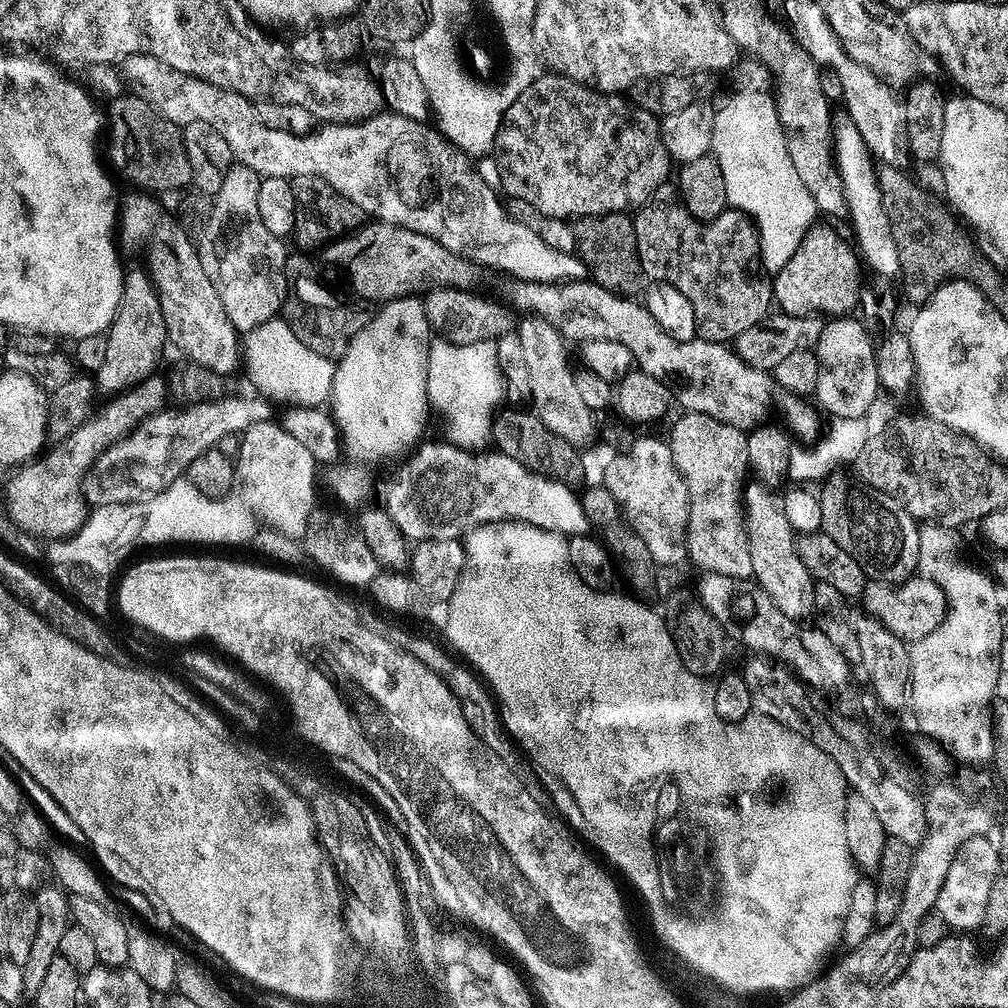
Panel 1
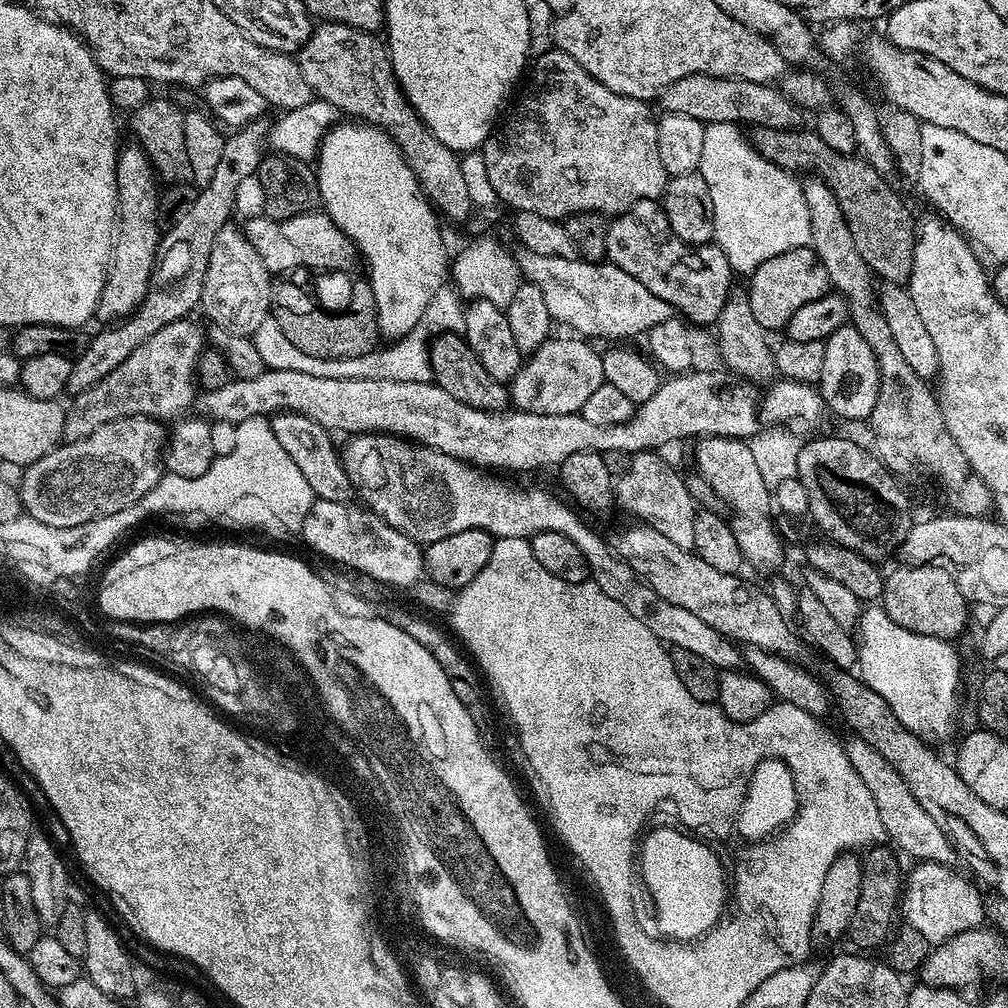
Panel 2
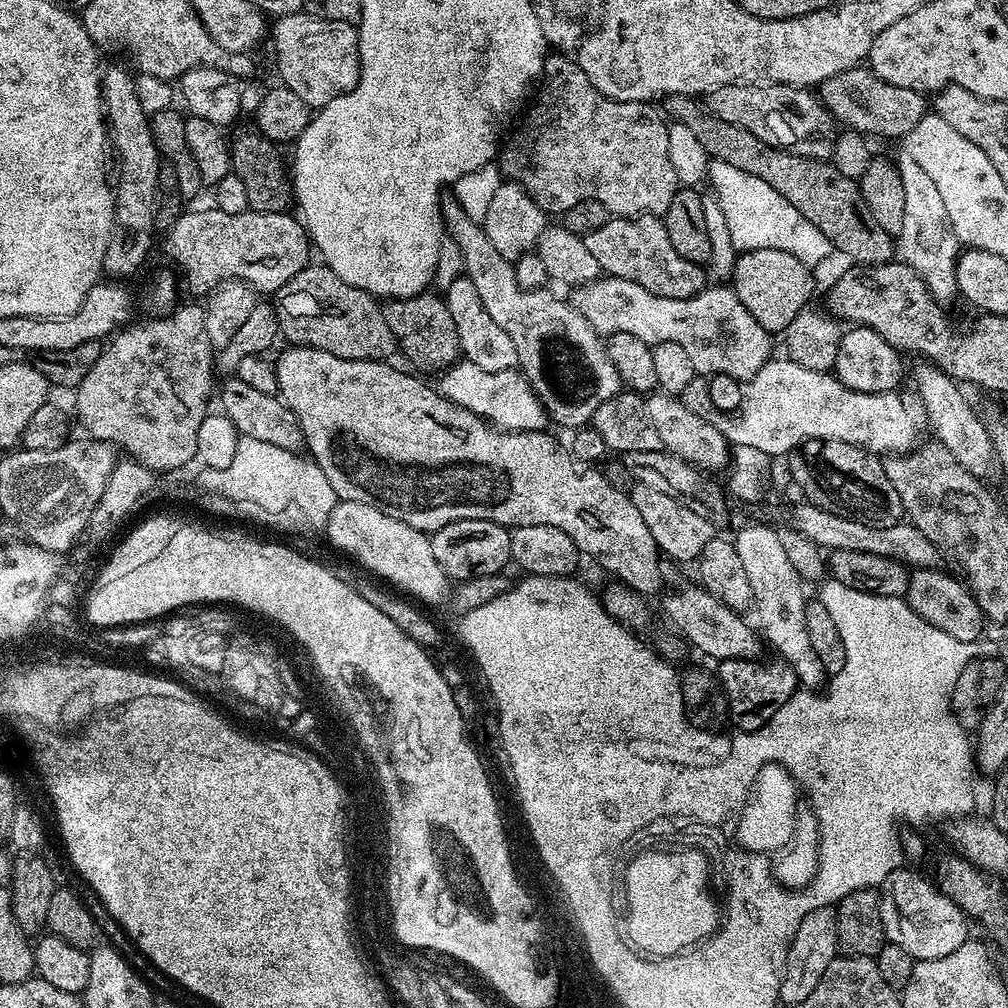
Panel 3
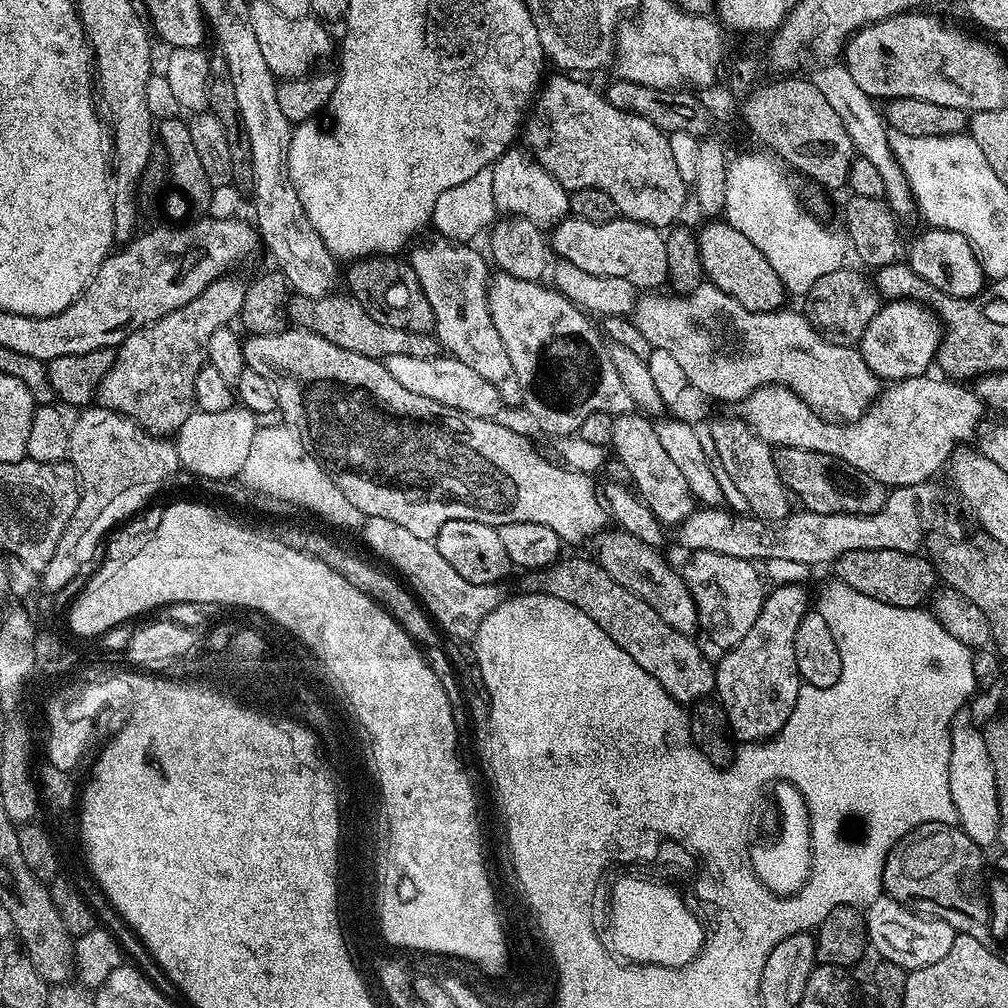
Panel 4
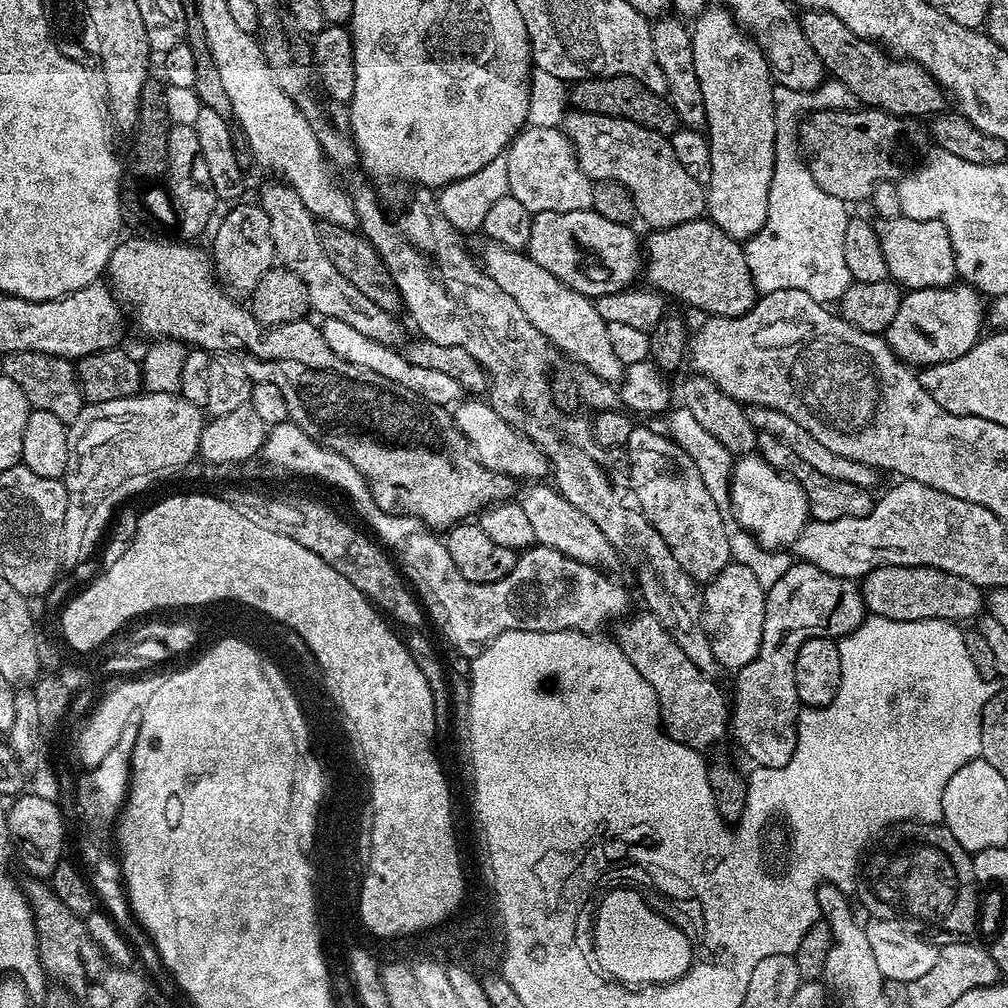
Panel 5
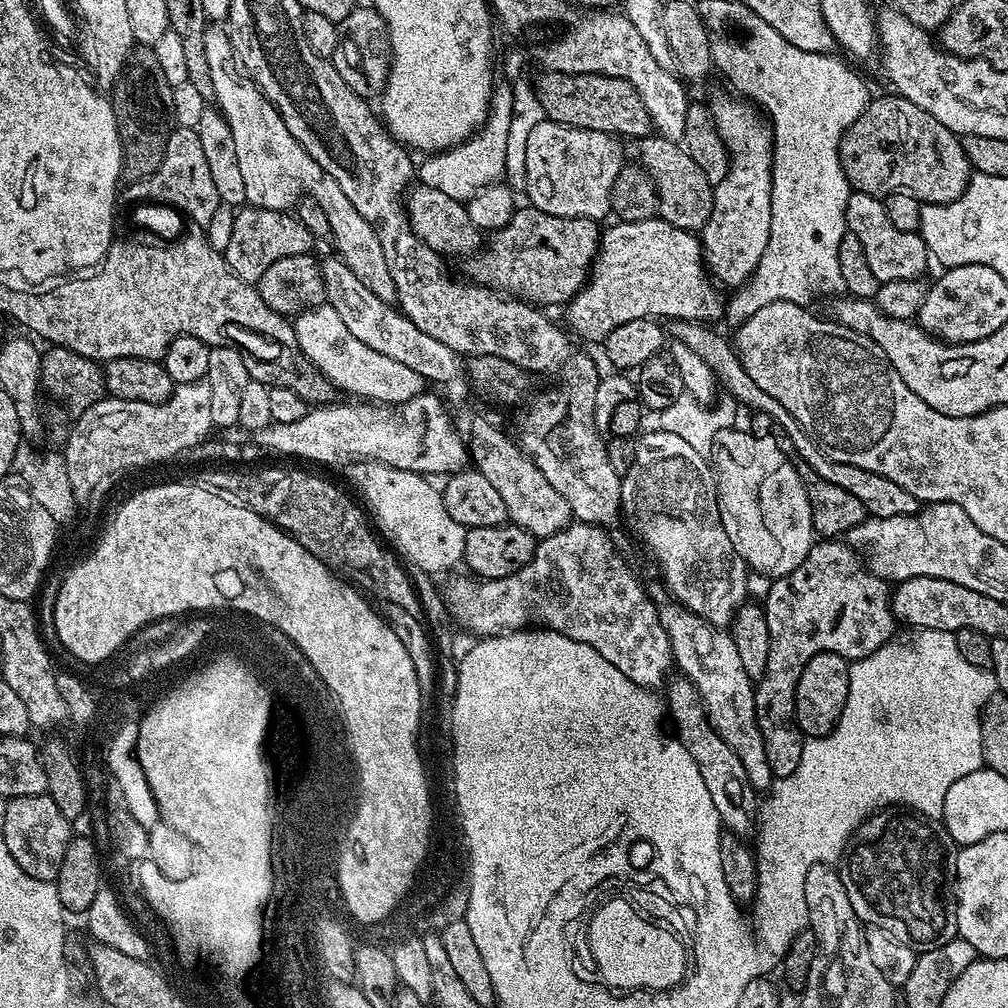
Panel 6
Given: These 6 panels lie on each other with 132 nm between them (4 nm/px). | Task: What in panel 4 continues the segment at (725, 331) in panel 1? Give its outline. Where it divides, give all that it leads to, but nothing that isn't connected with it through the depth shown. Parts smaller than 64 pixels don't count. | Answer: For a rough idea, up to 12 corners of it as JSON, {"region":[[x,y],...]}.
{"region":[[565,218],[550,247],[637,290],[668,284],[666,236],[637,220]]}

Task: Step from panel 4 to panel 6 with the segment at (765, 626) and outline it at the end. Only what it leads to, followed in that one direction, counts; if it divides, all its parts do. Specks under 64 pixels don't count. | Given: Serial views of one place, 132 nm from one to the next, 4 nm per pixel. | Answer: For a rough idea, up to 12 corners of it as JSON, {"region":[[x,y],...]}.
{"region":[[836,538],[773,579],[754,684],[773,777],[796,772],[806,662],[893,639],[889,581]]}

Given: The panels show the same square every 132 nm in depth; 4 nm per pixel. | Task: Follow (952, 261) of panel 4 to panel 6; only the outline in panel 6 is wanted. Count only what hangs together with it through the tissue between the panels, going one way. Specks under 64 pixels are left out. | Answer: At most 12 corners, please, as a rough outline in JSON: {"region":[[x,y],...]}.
{"region":[[853,191],[848,231],[881,284],[921,279],[919,232],[898,230],[883,199]]}

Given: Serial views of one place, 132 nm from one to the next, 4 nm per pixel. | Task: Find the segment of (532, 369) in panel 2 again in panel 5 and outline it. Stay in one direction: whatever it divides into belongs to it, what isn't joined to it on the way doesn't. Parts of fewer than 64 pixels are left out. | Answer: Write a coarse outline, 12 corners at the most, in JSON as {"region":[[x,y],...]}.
{"region":[[325,319],[326,346],[426,402],[452,406],[450,374],[414,366],[403,351]]}

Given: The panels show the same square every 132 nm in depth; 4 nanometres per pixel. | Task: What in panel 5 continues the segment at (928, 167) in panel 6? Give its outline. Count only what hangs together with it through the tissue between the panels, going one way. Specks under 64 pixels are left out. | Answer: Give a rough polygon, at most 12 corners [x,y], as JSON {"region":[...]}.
{"region":[[881,108],[810,112],[814,182],[867,201],[905,175],[904,124]]}

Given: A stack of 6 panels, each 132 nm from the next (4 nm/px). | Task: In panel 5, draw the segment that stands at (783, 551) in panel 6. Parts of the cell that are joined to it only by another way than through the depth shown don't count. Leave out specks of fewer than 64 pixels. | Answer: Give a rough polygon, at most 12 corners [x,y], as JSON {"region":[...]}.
{"region":[[758,454],[733,463],[737,525],[764,548],[793,545],[805,491]]}

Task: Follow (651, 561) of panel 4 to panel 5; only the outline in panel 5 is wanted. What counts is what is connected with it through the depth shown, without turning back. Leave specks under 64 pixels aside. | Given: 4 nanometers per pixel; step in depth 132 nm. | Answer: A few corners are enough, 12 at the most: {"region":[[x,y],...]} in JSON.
{"region":[[548,482],[518,502],[536,544],[591,568],[616,570],[619,552],[587,514]]}

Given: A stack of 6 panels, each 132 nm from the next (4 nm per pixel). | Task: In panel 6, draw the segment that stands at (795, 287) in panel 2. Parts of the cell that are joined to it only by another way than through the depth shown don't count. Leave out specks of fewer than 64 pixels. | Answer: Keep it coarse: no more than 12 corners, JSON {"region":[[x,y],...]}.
{"region":[[659,218],[603,229],[567,327],[708,326],[726,300],[699,235]]}

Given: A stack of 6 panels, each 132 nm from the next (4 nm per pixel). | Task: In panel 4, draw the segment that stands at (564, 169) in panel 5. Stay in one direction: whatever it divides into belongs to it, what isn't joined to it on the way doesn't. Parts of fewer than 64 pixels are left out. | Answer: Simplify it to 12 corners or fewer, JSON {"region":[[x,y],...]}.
{"region":[[527,151],[491,165],[496,211],[548,230],[569,191]]}

